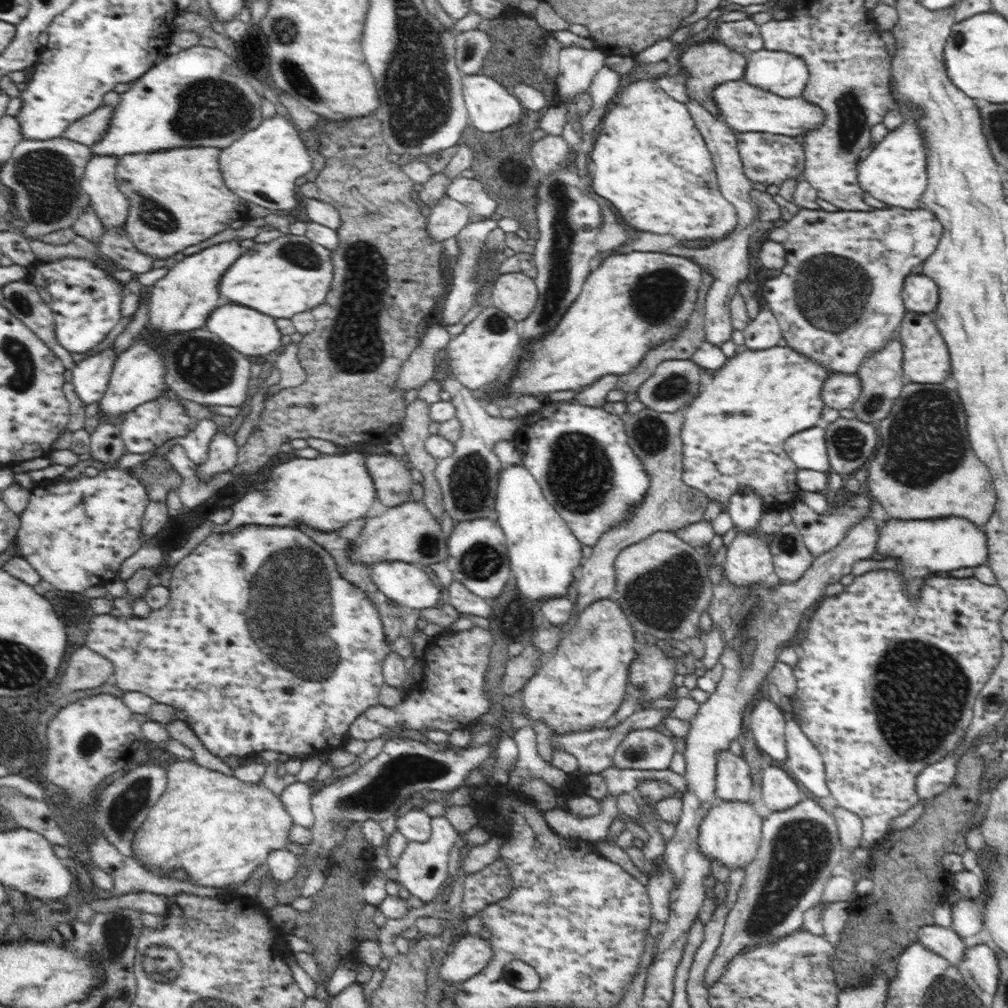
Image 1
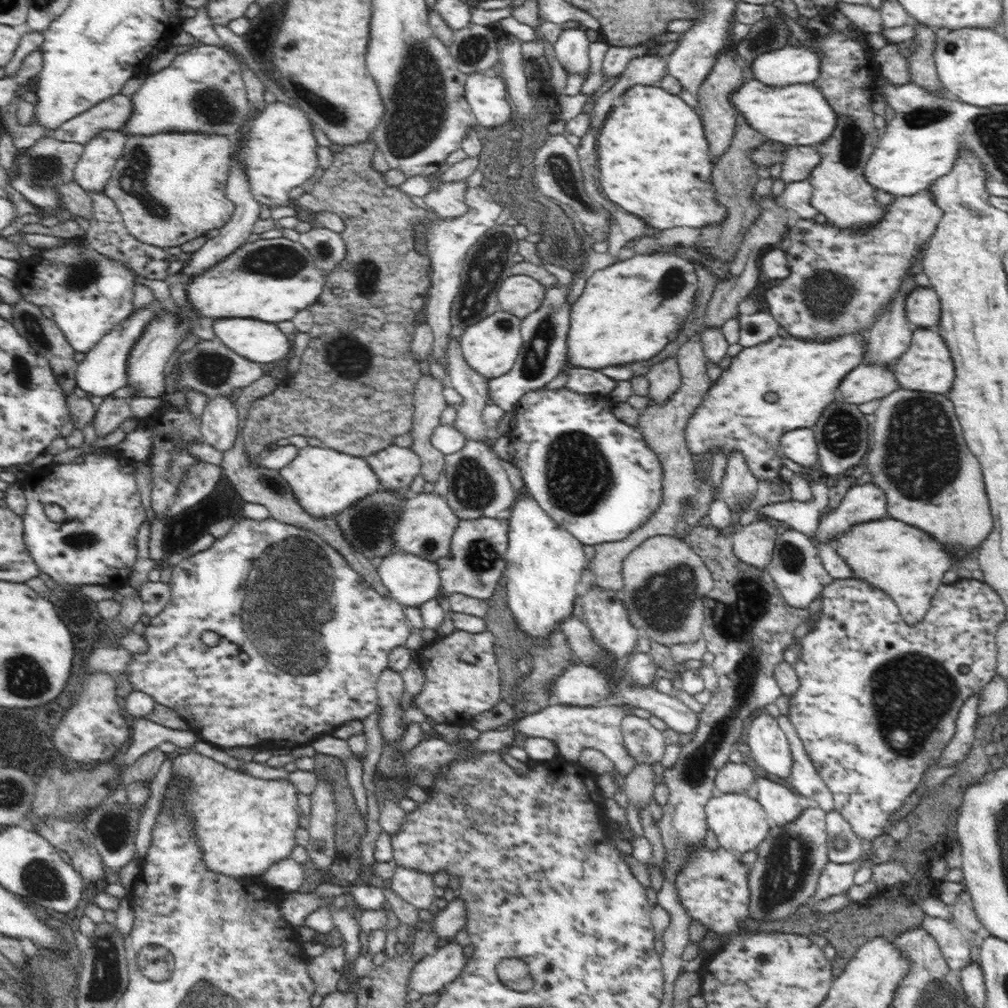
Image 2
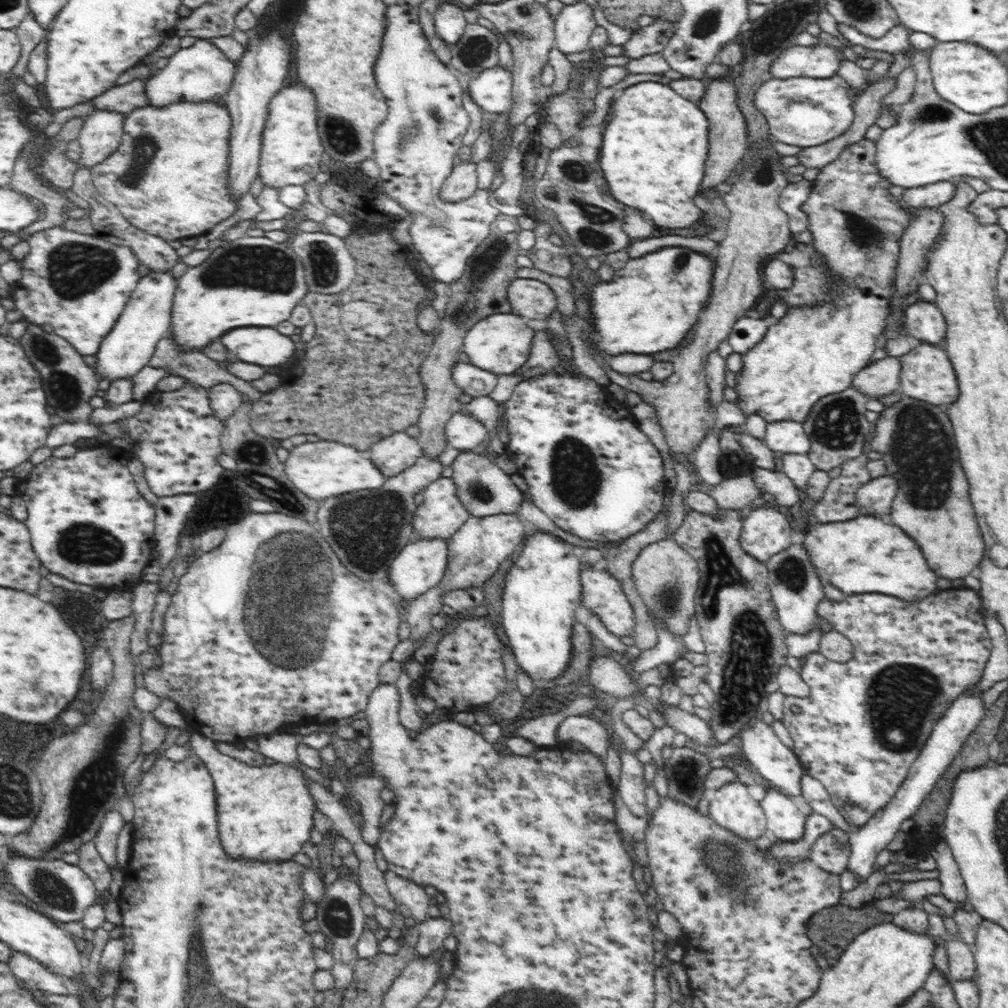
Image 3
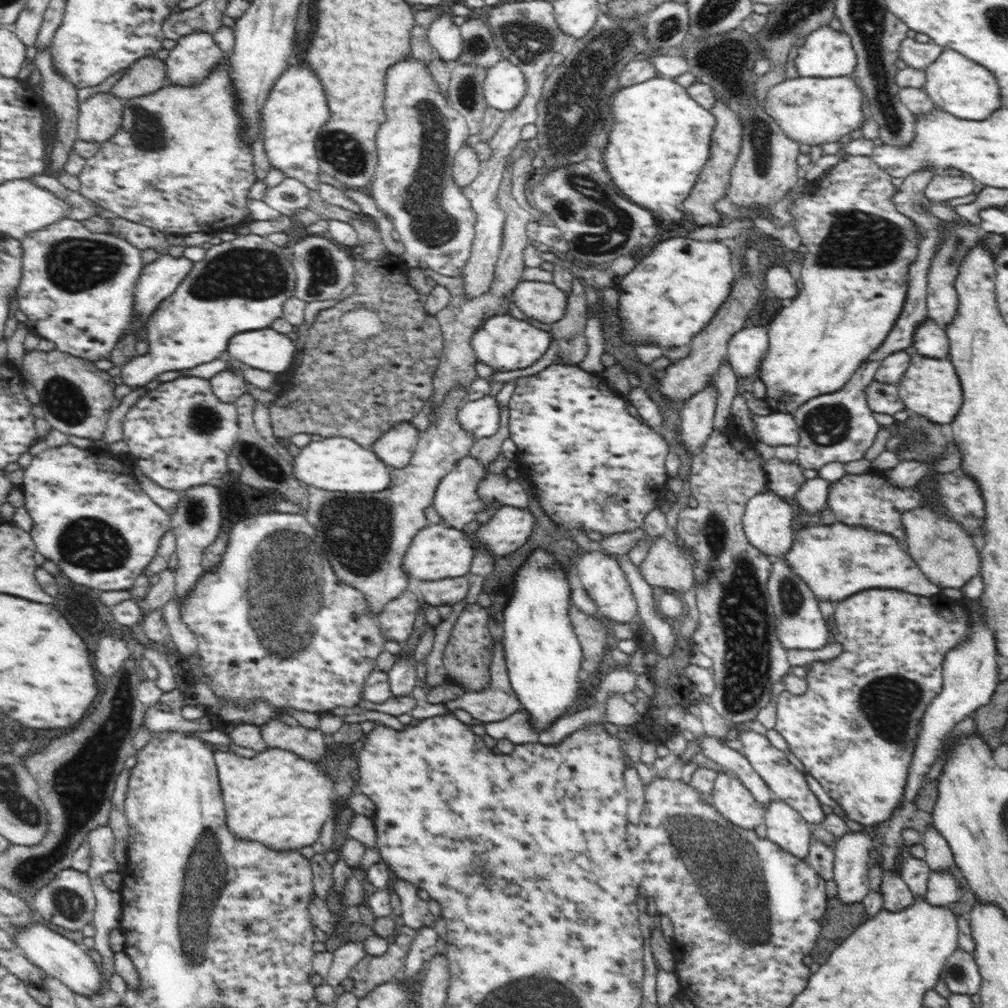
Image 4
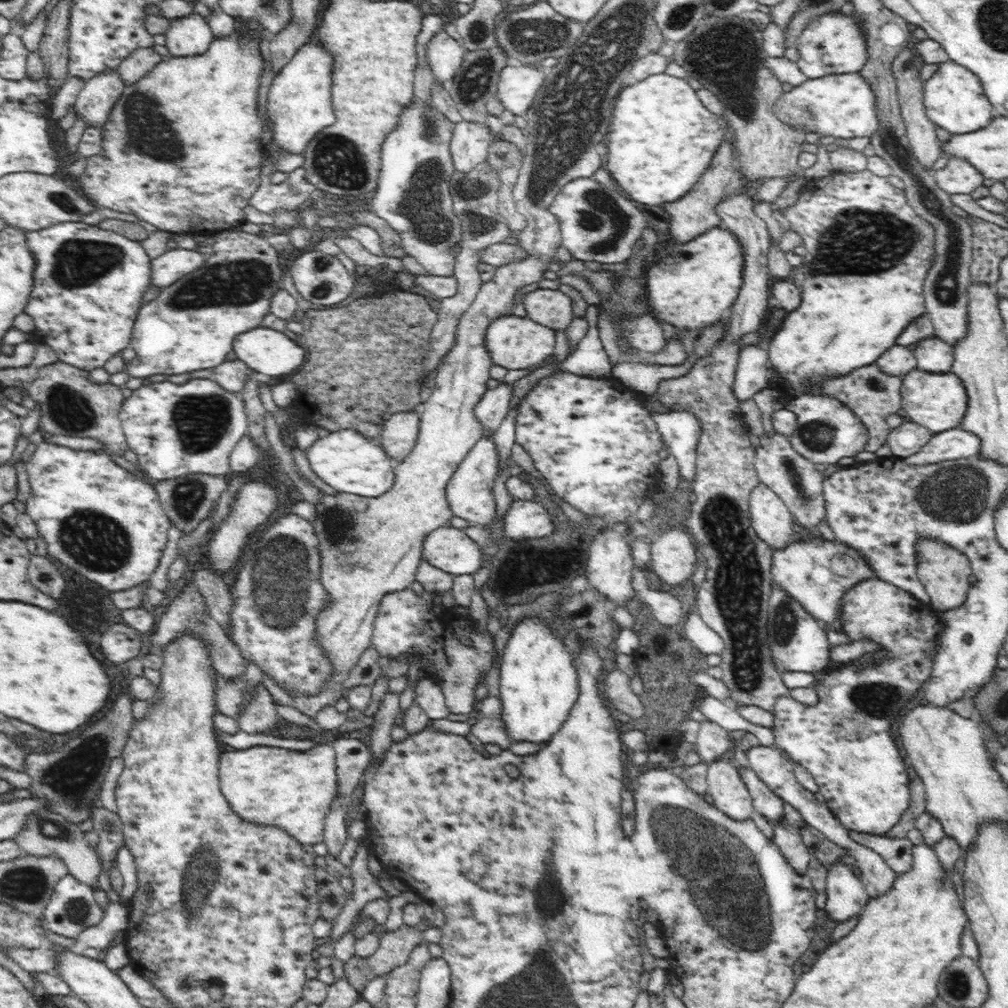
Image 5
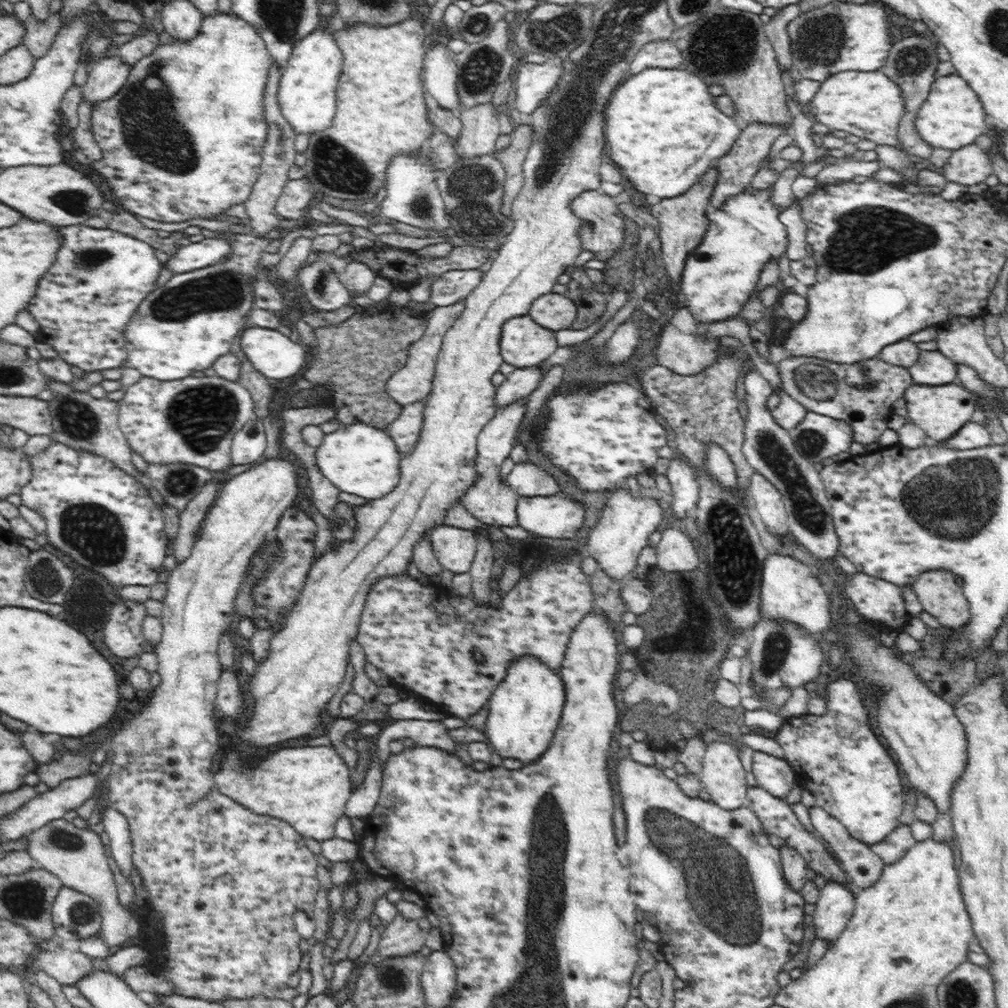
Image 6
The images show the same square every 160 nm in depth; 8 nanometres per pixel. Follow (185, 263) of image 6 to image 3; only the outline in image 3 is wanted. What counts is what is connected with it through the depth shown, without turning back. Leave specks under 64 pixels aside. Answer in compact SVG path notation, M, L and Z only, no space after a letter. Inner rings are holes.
M169 271L148 272L132 290L124 312L120 314L112 330L103 338L95 354L96 365L93 370L98 380L107 378L110 382L114 382L133 379L142 368L149 365L156 344L170 336L170 312L172 312L177 281Z

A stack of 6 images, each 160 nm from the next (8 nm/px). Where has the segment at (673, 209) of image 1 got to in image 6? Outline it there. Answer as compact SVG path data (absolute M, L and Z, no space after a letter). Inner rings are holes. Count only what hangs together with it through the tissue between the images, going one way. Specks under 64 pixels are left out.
M646 68L642 70L638 76L632 76L630 80L624 82L622 88L616 88L616 92L612 94L612 100L608 102L606 106L606 126L604 126L604 132L606 132L606 142L608 142L608 148L610 148L610 161L613 162L622 174L630 180L630 184L638 190L639 194L643 196L647 194L654 194L658 198L674 198L684 194L687 190L692 188L693 184L700 179L708 170L715 166L716 162L726 156L731 146L738 140L743 129L743 125L730 115L724 115L720 110L714 108L712 96L708 94L708 86L694 74L686 72L686 70L679 70L677 68Z

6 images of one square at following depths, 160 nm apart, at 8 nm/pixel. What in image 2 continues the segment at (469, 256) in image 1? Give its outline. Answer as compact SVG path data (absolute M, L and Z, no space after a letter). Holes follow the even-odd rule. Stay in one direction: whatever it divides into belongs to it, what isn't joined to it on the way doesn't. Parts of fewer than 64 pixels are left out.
M454 337L449 340L446 356L449 364L446 384L455 388L463 398L463 402L457 407L453 427L468 439L492 441L482 423L482 410L489 400L488 379L484 379L467 365L460 343Z

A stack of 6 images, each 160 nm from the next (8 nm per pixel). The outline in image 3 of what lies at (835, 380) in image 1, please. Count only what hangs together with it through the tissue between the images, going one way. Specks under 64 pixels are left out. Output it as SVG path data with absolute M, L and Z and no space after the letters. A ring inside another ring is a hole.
M886 356L869 362L851 382L851 386L872 399L899 391L901 364L899 357Z

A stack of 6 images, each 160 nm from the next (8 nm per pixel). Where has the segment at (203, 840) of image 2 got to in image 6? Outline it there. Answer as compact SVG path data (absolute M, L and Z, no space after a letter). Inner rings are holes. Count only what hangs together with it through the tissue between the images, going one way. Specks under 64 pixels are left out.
M303 746L281 748L272 754L262 756L260 760L250 758L239 751L231 751L224 757L220 770L215 773L215 783L221 793L244 808L256 814L288 821L302 838L312 838L321 842L334 837L334 824L344 815L348 798L353 793L351 775L350 768L334 747Z

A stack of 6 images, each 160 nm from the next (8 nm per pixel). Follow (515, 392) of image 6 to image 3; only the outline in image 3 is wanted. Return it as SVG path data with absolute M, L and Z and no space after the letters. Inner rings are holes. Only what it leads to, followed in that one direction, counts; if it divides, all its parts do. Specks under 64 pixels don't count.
M454 413L444 428L445 441L456 450L479 450L487 442L487 430L473 416Z

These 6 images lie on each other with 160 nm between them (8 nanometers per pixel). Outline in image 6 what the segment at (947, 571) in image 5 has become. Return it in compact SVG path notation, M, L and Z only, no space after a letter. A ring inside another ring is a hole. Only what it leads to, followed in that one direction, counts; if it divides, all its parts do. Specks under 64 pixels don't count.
M924 572L911 586L922 604L922 612L936 617L941 626L956 631L970 620L968 600L952 572Z

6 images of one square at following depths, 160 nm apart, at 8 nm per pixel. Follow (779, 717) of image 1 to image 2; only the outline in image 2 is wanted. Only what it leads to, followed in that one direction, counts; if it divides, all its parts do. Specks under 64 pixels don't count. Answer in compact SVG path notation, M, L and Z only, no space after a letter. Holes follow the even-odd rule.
M767 712L755 714L746 725L743 741L750 747L751 761L762 770L785 780L791 775L791 748L777 718Z

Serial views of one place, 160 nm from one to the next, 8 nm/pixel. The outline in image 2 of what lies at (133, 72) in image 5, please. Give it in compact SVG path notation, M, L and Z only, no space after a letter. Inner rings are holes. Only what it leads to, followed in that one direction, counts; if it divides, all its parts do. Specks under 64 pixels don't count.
M121 93L64 122L50 133L61 142L86 144L103 131L121 131L132 116L132 98Z

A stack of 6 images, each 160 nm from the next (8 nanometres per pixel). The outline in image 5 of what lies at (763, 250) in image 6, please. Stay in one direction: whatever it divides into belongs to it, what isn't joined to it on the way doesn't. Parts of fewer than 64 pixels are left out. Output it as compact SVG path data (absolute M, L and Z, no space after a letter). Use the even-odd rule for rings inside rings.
M709 229L676 248L676 254L664 256L659 263L646 264L645 300L648 311L659 322L668 322L678 330L713 326L724 319L737 299L743 281L743 249L728 230Z

